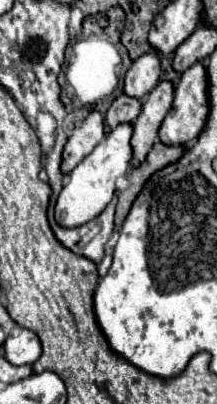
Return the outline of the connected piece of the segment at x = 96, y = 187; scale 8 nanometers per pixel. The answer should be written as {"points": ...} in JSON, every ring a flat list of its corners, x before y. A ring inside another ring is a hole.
{"points":[[128,122,118,124,116,128,108,130,104,140,86,158,82,158,82,162,68,174,68,182,64,182,64,188,58,196,56,210,54,210,56,222,60,226,66,226,66,228,80,226,82,222,96,218,106,208,106,204,114,196,116,180,130,170,130,164,132,164,132,144,130,144,132,132,134,132,134,128]]}

